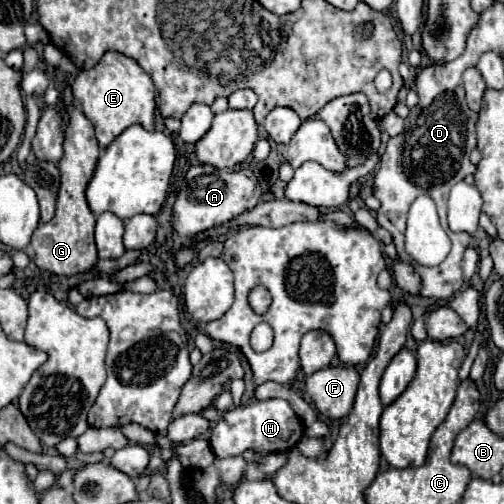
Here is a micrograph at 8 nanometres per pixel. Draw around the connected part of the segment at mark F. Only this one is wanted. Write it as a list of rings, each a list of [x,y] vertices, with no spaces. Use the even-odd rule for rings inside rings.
[[[329,366],[305,378],[305,388],[325,418],[343,420],[351,414],[359,372],[353,366]]]

